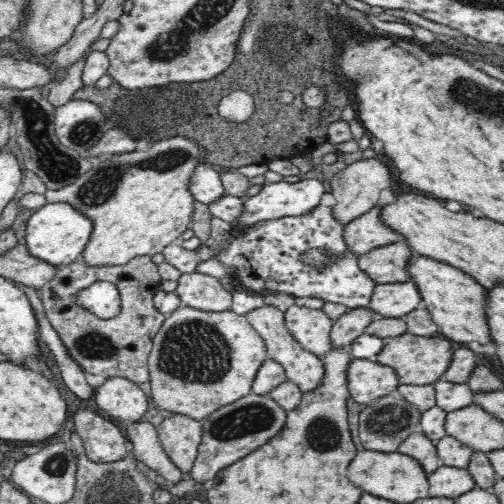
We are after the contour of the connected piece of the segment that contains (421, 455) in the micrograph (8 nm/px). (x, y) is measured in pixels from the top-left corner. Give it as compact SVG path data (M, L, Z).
M419 429L402 442L397 451L420 461L420 465L427 473L432 473L443 465L434 441Z

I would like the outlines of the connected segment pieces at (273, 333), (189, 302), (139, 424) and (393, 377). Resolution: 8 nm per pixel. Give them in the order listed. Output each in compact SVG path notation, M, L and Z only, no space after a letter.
M264 303L264 305L252 308L252 310L246 312L245 317L264 339L267 346L268 358L280 362L287 378L298 385L302 392L311 391L320 384L324 374L322 361L318 359L318 355L304 350L299 345L299 342L295 340L288 327L286 327L284 311L278 309L275 305Z
M194 272L179 276L175 289L184 307L224 312L232 310L232 293L224 288L219 278Z
M137 421L126 425L131 436L131 450L140 462L158 472L170 484L176 484L183 478L182 472L169 459L159 443L157 429L147 421Z
M355 358L350 362L348 390L360 404L368 405L377 398L396 394L400 385L396 369L377 360Z

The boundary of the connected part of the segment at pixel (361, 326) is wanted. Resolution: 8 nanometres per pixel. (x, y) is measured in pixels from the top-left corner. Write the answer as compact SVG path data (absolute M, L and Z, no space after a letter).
M370 307L349 309L346 314L334 319L330 332L332 348L351 345L358 336L365 333L366 327L372 324L372 321L380 318L382 316Z

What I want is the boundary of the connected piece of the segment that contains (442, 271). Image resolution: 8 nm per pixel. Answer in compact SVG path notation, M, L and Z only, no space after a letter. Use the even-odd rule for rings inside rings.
M419 254L412 258L410 273L412 281L416 282L422 293L423 307L430 311L430 316L444 338L448 338L453 343L479 342L484 346L492 344L490 324L486 318L488 292L480 282L476 282L474 277L454 266Z

